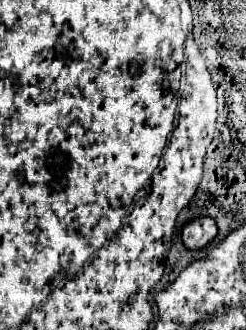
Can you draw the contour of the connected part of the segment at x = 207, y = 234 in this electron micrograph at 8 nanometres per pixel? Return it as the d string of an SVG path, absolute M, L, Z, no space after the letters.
M202 217L202 219L194 219L190 221L184 229L182 229L182 241L190 251L200 251L204 247L208 247L214 237L216 237L218 229L214 219L210 217Z

